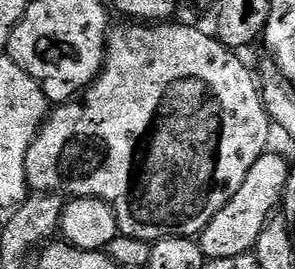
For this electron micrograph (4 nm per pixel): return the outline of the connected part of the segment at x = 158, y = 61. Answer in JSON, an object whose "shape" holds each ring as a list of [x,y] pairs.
{"shape":[[[176,20],[161,21],[159,24],[126,24],[130,26],[111,27],[104,52],[104,66],[100,69],[100,75],[90,83],[71,102],[57,105],[44,119],[40,130],[36,133],[36,139],[30,144],[26,152],[26,180],[29,187],[37,194],[59,194],[72,198],[97,198],[106,204],[114,212],[118,220],[120,233],[126,236],[134,236],[134,240],[146,240],[156,242],[160,238],[190,238],[195,239],[226,208],[226,204],[242,188],[242,180],[250,173],[254,155],[265,153],[266,146],[256,142],[252,146],[252,152],[240,150],[236,158],[227,158],[224,155],[224,134],[220,130],[264,130],[270,126],[268,110],[264,107],[264,95],[261,87],[256,87],[256,78],[252,70],[240,59],[237,51],[230,50],[220,43],[220,39],[199,30],[196,26],[179,26]]]}

